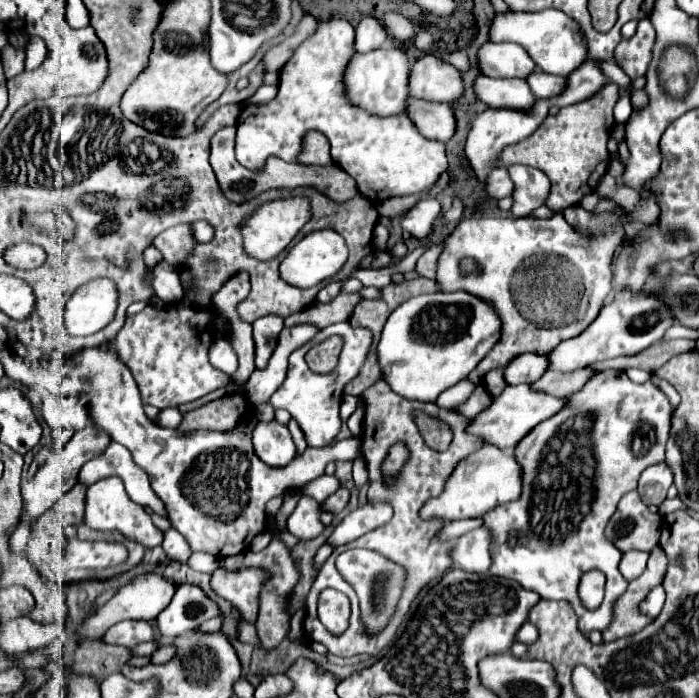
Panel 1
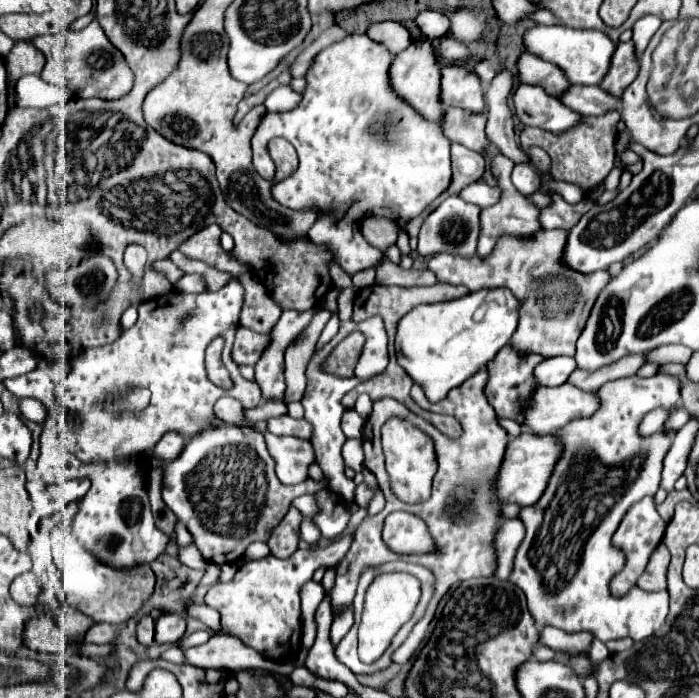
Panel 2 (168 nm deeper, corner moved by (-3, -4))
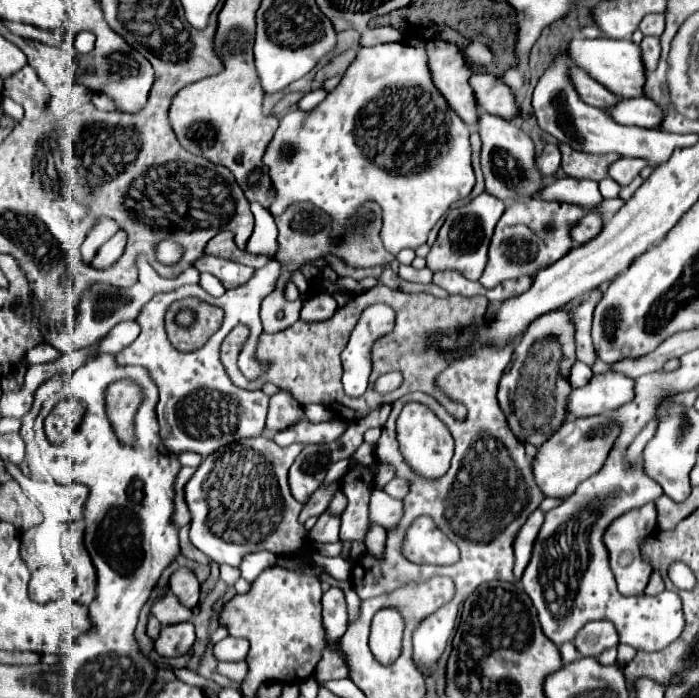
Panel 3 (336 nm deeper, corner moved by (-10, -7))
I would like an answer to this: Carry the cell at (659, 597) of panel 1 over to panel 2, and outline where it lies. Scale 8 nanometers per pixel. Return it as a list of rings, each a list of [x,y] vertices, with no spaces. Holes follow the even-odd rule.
[[[654,374],[652,378],[630,376],[630,378],[620,378],[620,380],[612,380],[612,382],[604,384],[604,386],[596,392],[596,396],[598,396],[598,400],[600,400],[600,408],[598,408],[590,418],[572,420],[568,426],[564,426],[562,430],[558,430],[558,432],[554,434],[556,440],[558,440],[558,444],[560,444],[560,448],[562,448],[562,452],[560,452],[560,458],[558,458],[558,462],[556,462],[556,466],[554,466],[554,470],[552,470],[552,476],[550,476],[548,486],[546,486],[544,494],[540,496],[540,500],[538,500],[536,504],[532,504],[532,506],[524,506],[524,508],[518,512],[518,518],[520,518],[520,520],[524,522],[524,526],[526,526],[526,534],[524,534],[522,544],[520,544],[518,550],[516,550],[514,568],[512,568],[512,574],[510,574],[508,580],[510,580],[512,584],[520,586],[522,592],[526,594],[526,598],[528,598],[528,608],[530,608],[530,612],[532,612],[532,616],[534,616],[538,628],[542,628],[542,626],[548,624],[548,626],[556,626],[556,628],[560,628],[560,630],[564,630],[564,632],[568,632],[568,634],[590,632],[590,634],[594,634],[594,638],[598,638],[598,640],[602,640],[602,642],[616,640],[616,638],[624,638],[624,636],[630,636],[632,640],[642,640],[642,638],[648,638],[650,634],[654,634],[654,632],[664,624],[664,618],[666,618],[666,614],[668,614],[668,592],[644,592],[644,590],[640,590],[640,588],[634,586],[634,588],[628,590],[628,594],[624,594],[624,596],[620,596],[620,598],[612,596],[612,592],[610,592],[610,580],[612,580],[612,578],[624,568],[624,564],[626,564],[624,552],[612,544],[612,534],[616,532],[616,528],[618,528],[618,524],[620,524],[620,518],[626,514],[626,510],[628,510],[634,502],[642,500],[644,496],[654,496],[656,490],[658,490],[662,460],[664,460],[664,456],[666,456],[666,452],[668,452],[668,448],[670,448],[670,444],[672,444],[672,436],[674,436],[674,434],[672,434],[672,430],[658,430],[658,432],[652,434],[652,436],[640,436],[638,426],[640,426],[642,418],[644,418],[648,412],[652,412],[652,410],[658,410],[658,408],[672,410],[672,408],[680,402],[680,386],[678,386],[676,378],[668,378],[668,376],[664,376],[664,374]],[[582,454],[594,454],[594,456],[596,456],[596,462],[594,462],[594,458],[592,458],[592,466],[590,466],[590,458],[588,458],[588,456],[582,456]]]

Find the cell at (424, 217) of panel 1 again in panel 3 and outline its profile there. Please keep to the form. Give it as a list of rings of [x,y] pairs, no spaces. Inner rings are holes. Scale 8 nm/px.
[[[481,193],[471,203],[449,211],[443,227],[439,229],[437,241],[431,247],[431,253],[427,255],[427,267],[433,273],[451,269],[471,281],[479,281],[479,277],[487,265],[487,247],[489,247],[493,229],[495,229],[499,217],[503,215],[503,211],[505,211],[505,203],[489,193]]]

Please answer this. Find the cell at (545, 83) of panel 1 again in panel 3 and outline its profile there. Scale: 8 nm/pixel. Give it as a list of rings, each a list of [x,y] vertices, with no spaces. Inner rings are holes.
[[[647,97],[623,99],[619,101],[619,109],[609,109],[609,113],[623,125],[637,125],[647,129],[659,129],[663,121],[663,107]]]

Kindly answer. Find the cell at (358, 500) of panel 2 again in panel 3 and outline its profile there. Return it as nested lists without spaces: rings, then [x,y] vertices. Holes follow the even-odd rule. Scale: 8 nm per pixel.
[[[395,477],[391,483],[387,483],[387,485],[385,485],[385,489],[383,489],[383,491],[385,491],[385,493],[389,493],[391,497],[395,497],[395,499],[403,499],[403,497],[409,493],[409,481]]]

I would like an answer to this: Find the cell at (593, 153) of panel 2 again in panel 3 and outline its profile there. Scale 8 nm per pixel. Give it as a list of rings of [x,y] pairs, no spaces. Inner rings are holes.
[[[559,143],[559,147],[561,147],[561,155],[563,155],[563,171],[575,179],[601,181],[603,177],[607,177],[607,167],[615,159],[619,159],[619,157],[611,157],[611,153],[609,155],[579,153],[563,143]]]

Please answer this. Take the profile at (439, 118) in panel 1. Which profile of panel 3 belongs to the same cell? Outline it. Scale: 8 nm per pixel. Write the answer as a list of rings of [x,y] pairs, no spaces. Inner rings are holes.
[[[481,111],[479,135],[483,141],[481,169],[485,175],[485,191],[505,203],[533,199],[543,187],[543,175],[535,165],[535,143],[533,139],[513,121]]]

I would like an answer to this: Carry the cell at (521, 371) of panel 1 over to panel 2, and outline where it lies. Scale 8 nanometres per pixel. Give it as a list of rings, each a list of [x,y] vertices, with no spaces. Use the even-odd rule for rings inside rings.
[[[554,356],[542,360],[534,368],[534,378],[540,386],[560,386],[566,382],[568,374],[576,368],[574,358],[570,356]]]

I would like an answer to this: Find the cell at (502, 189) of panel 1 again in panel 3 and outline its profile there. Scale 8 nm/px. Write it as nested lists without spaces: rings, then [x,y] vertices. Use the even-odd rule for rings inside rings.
[[[555,141],[545,145],[543,153],[537,157],[537,165],[539,165],[539,171],[543,171],[545,179],[551,179],[555,175],[555,171],[561,165],[561,153],[559,153],[559,145]]]

